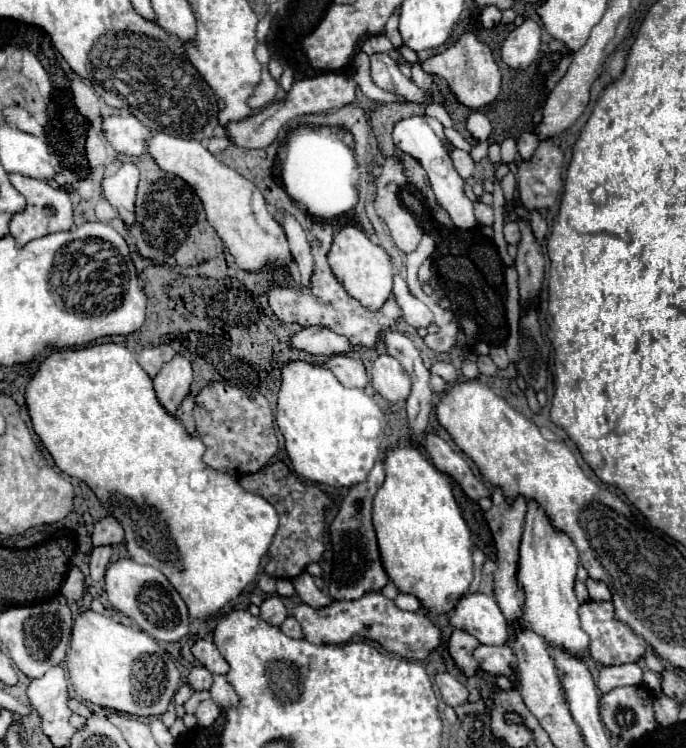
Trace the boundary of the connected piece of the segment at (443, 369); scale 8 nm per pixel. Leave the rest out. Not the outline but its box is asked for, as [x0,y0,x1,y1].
[430,362,458,382]

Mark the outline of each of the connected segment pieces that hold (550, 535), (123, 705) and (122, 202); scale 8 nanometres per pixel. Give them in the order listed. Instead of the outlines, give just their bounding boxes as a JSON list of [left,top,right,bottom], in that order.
[[516,502,590,658],[66,610,180,716],[102,164,140,226]]

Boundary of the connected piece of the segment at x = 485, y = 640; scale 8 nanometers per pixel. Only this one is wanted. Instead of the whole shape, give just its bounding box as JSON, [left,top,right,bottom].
[448,592,510,646]

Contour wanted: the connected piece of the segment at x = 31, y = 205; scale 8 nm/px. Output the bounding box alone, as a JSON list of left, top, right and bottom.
[8,178,74,246]

